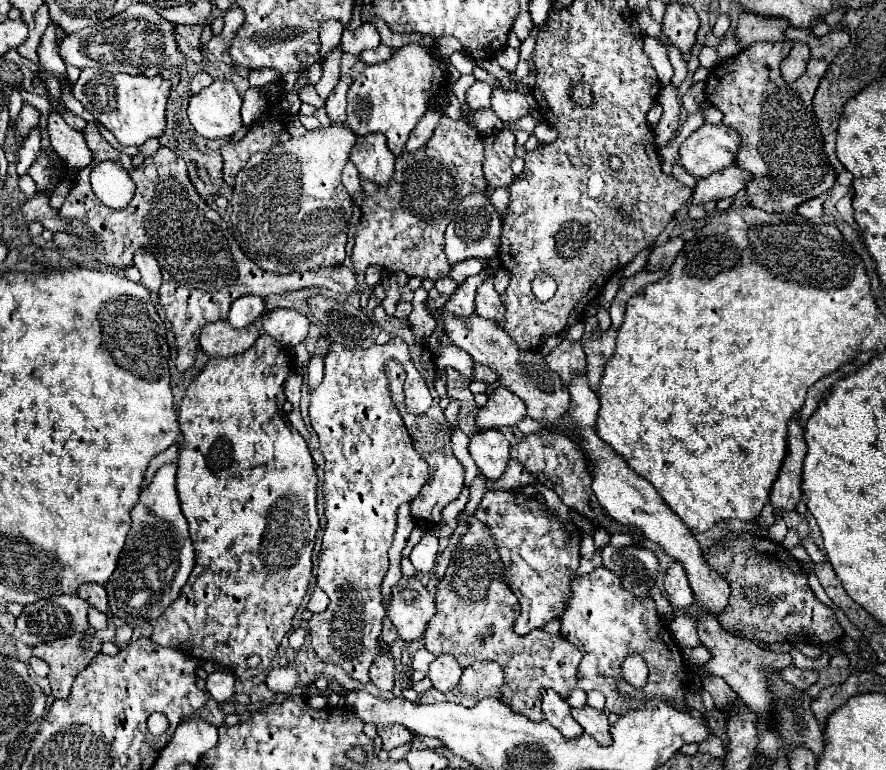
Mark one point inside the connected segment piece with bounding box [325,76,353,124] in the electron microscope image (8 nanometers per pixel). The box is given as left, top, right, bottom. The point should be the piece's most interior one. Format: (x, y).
(336, 105)

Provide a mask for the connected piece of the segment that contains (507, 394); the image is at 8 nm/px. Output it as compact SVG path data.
M501 386L489 396L487 406L483 406L477 412L477 430L515 426L525 416L527 416L525 402L511 390Z

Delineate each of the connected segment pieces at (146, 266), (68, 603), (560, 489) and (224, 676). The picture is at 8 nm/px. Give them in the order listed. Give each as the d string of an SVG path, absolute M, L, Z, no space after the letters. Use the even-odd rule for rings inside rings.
M141 248L139 252L135 252L133 262L141 272L141 284L153 292L159 292L161 270L159 270L159 264L157 264L153 252L149 252L149 248Z
M65 594L65 596L47 598L47 600L37 600L35 604L25 606L23 614L15 620L13 638L17 638L19 642L33 648L33 646L49 642L49 640L71 636L71 632L83 632L89 628L87 610L89 610L89 604L83 602L79 596L67 596Z
M543 430L535 432L535 434L527 434L519 444L511 446L511 458L521 462L541 484L555 490L567 508L571 508L571 510L579 512L581 516L585 516L593 526L603 528L609 534L633 532L639 542L643 540L643 536L639 532L635 532L635 528L627 528L627 526L611 520L611 516L607 516L603 512L603 508L599 506L599 502L597 502L597 498L591 490L591 480L589 480L587 470L585 470L585 460L581 456L577 444L573 444L567 436L555 434L555 432L543 432Z
M213 672L205 682L207 692L213 700L225 702L231 698L231 674L229 672Z

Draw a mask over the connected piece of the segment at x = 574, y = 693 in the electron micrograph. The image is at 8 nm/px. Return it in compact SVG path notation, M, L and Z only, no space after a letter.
M573 688L565 700L567 700L567 704L569 704L571 708L575 708L575 706L585 706L587 694L585 694L583 690L579 690L579 688Z

